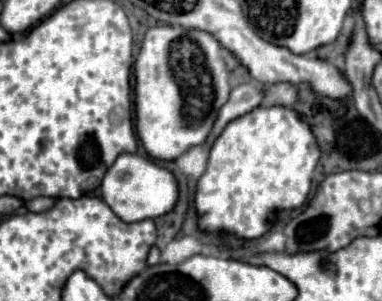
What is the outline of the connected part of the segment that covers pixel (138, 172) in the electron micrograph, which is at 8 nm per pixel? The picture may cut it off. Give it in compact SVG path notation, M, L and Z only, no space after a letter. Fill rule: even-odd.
M122 153L116 159L116 163L106 171L102 185L100 185L100 193L106 205L122 221L132 223L132 221L142 221L142 219L156 219L172 211L172 207L178 201L178 183L168 169L156 165L152 159Z

